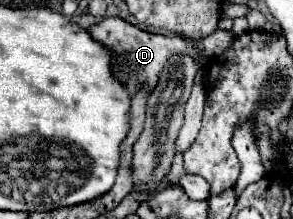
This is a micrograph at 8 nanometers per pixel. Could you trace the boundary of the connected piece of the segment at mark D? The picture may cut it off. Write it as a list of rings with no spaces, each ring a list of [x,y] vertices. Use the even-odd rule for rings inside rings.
[[[107,17],[101,23],[93,25],[91,35],[97,41],[103,41],[103,45],[107,45],[109,49],[113,49],[113,67],[115,67],[115,75],[119,77],[119,81],[129,89],[131,95],[135,95],[143,83],[147,83],[149,87],[155,87],[163,67],[167,65],[167,61],[171,59],[171,55],[189,55],[195,58],[196,55],[207,60],[215,55],[220,55],[231,46],[235,35],[233,31],[221,31],[217,29],[215,33],[199,39],[197,43],[191,44],[189,39],[183,39],[181,35],[155,35],[155,33],[147,33],[119,17]]]

